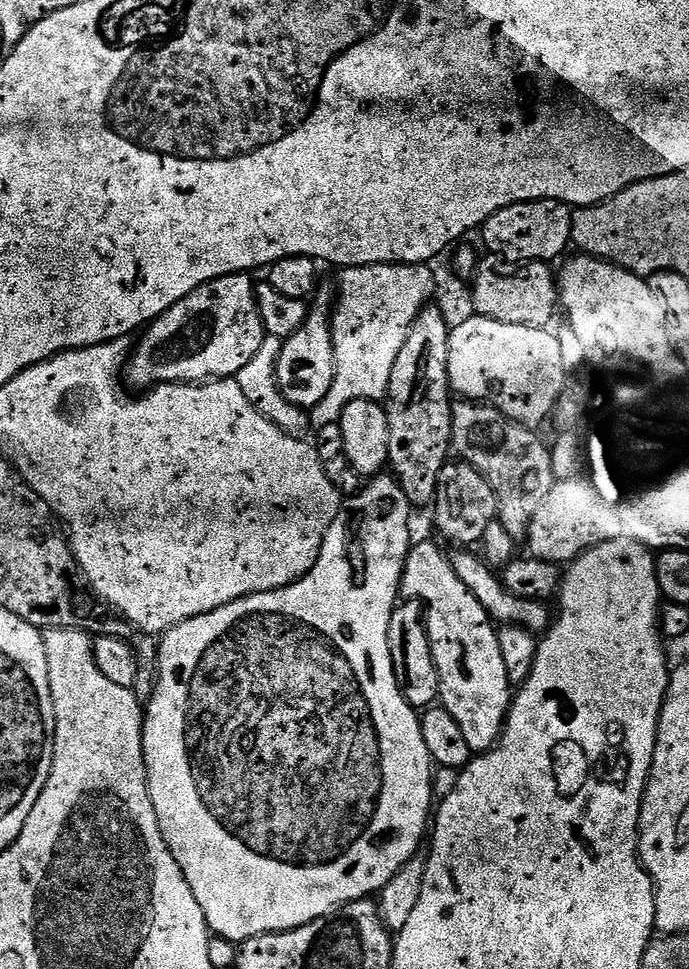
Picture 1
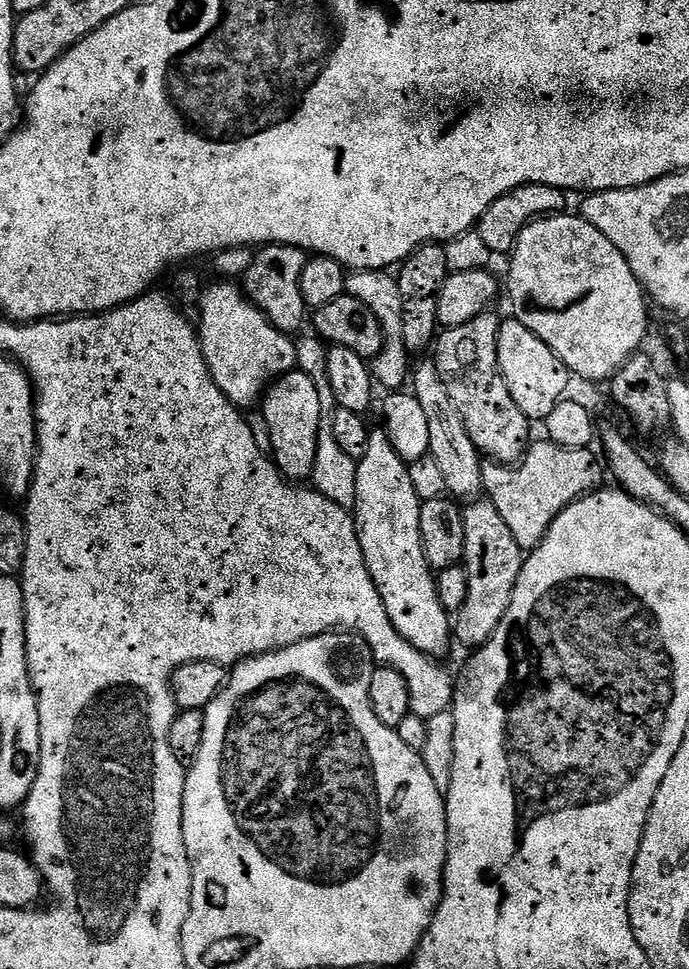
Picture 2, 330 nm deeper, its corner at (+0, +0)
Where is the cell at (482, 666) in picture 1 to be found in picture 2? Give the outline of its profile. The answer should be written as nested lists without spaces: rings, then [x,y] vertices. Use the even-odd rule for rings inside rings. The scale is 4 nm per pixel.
[[[383,427],[372,428],[370,447],[365,456],[356,465],[358,470],[358,494],[354,519],[356,533],[362,546],[362,558],[366,558],[366,570],[370,570],[370,578],[386,606],[386,614],[390,614],[390,622],[394,622],[394,630],[410,642],[418,650],[433,658],[444,658],[448,647],[454,644],[454,624],[450,613],[442,606],[438,598],[436,585],[437,573],[426,562],[426,554],[422,546],[422,530],[418,526],[422,496],[416,493],[416,484],[412,481],[409,465],[394,450],[387,432]]]

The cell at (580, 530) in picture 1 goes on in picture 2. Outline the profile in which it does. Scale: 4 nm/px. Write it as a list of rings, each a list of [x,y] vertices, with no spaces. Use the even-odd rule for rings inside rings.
[[[541,438],[524,453],[523,460],[515,466],[488,462],[482,470],[483,495],[502,514],[502,522],[510,526],[514,542],[525,550],[539,546],[548,533],[548,527],[570,505],[595,492],[605,483],[606,468],[592,448],[563,448],[554,441]]]

